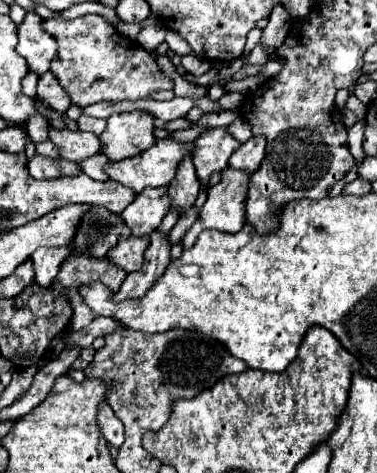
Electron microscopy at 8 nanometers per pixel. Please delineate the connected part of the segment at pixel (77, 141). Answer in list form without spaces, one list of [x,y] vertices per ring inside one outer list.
[[[50,127],[48,139],[58,147],[58,153],[62,159],[76,161],[76,163],[100,153],[100,147],[102,147],[94,133],[84,133],[84,131]]]

